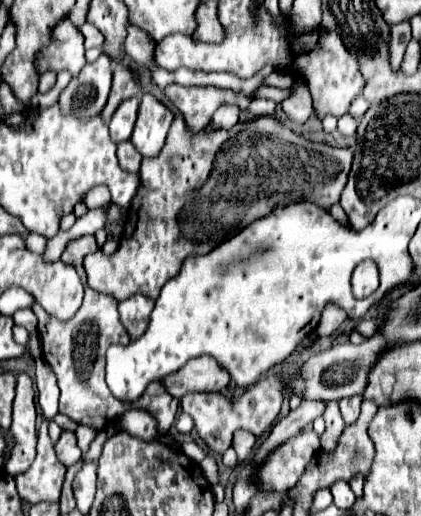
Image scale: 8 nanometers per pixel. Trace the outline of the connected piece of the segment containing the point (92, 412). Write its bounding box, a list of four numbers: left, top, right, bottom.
[33,234,129,430]

